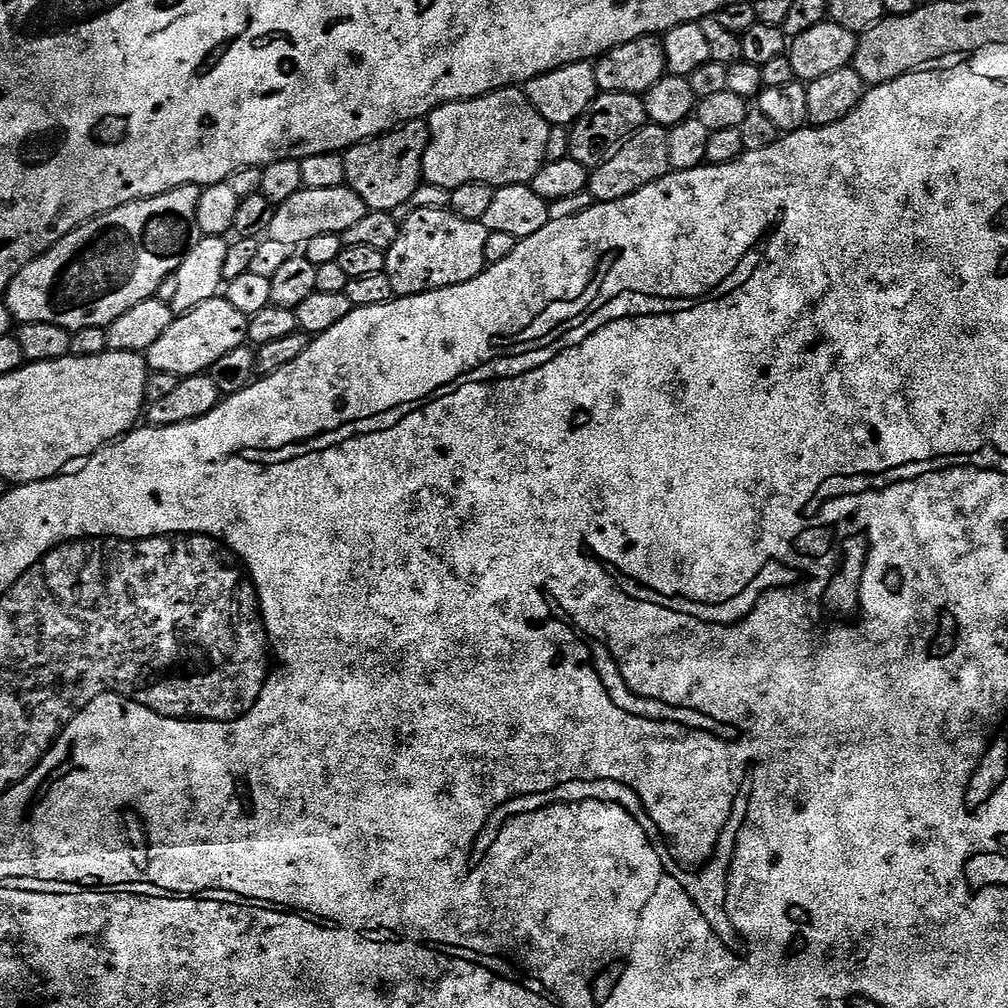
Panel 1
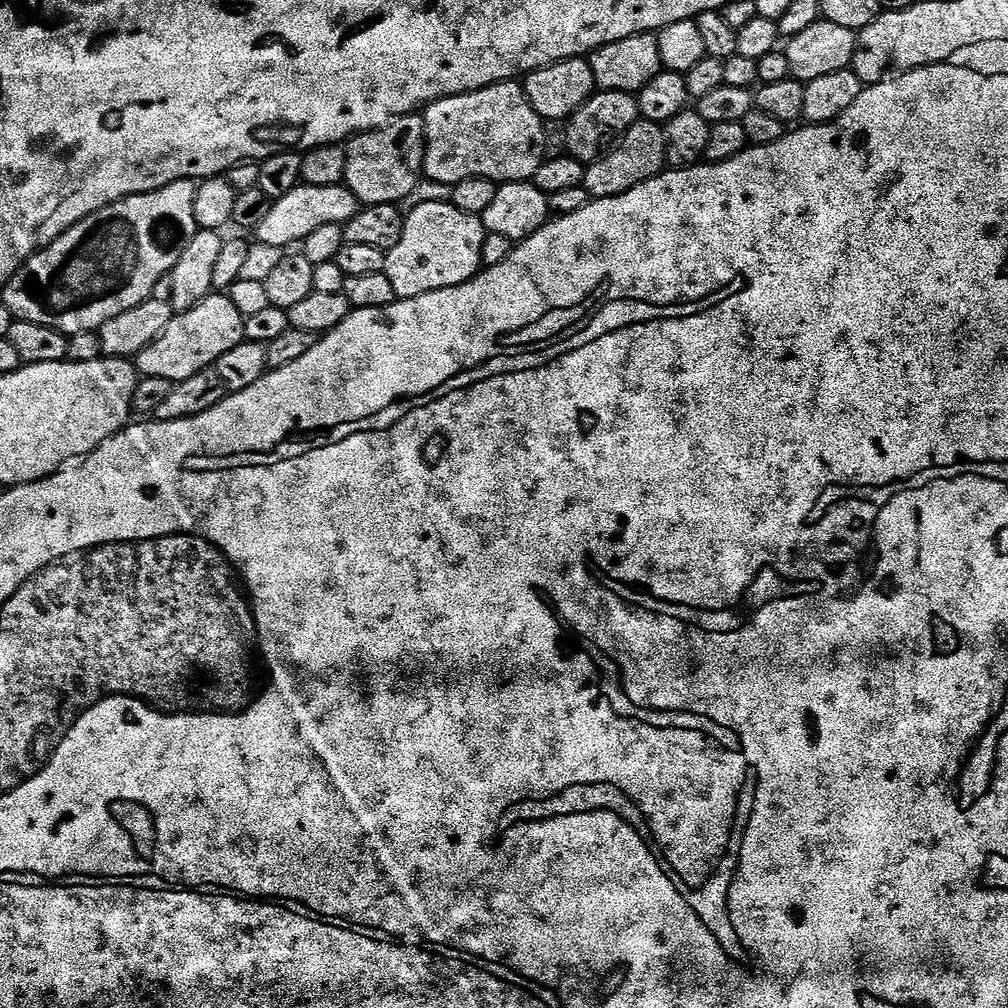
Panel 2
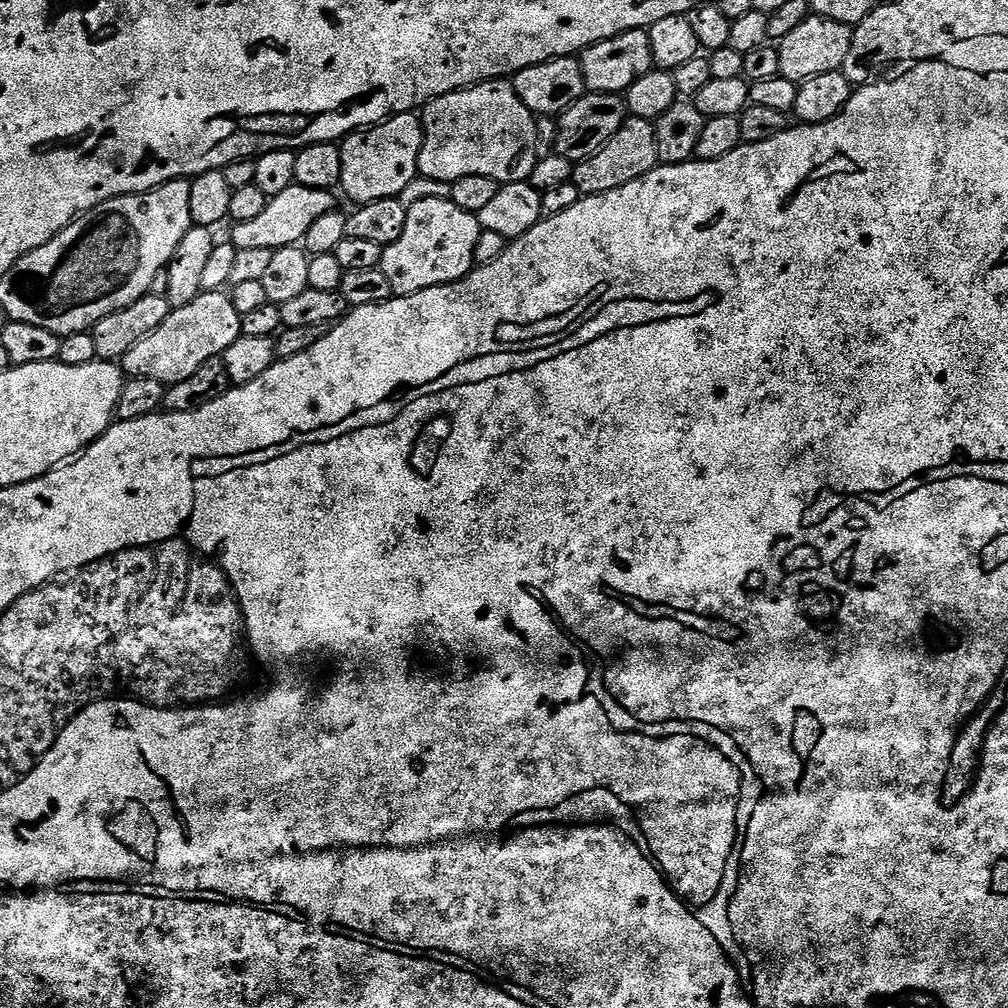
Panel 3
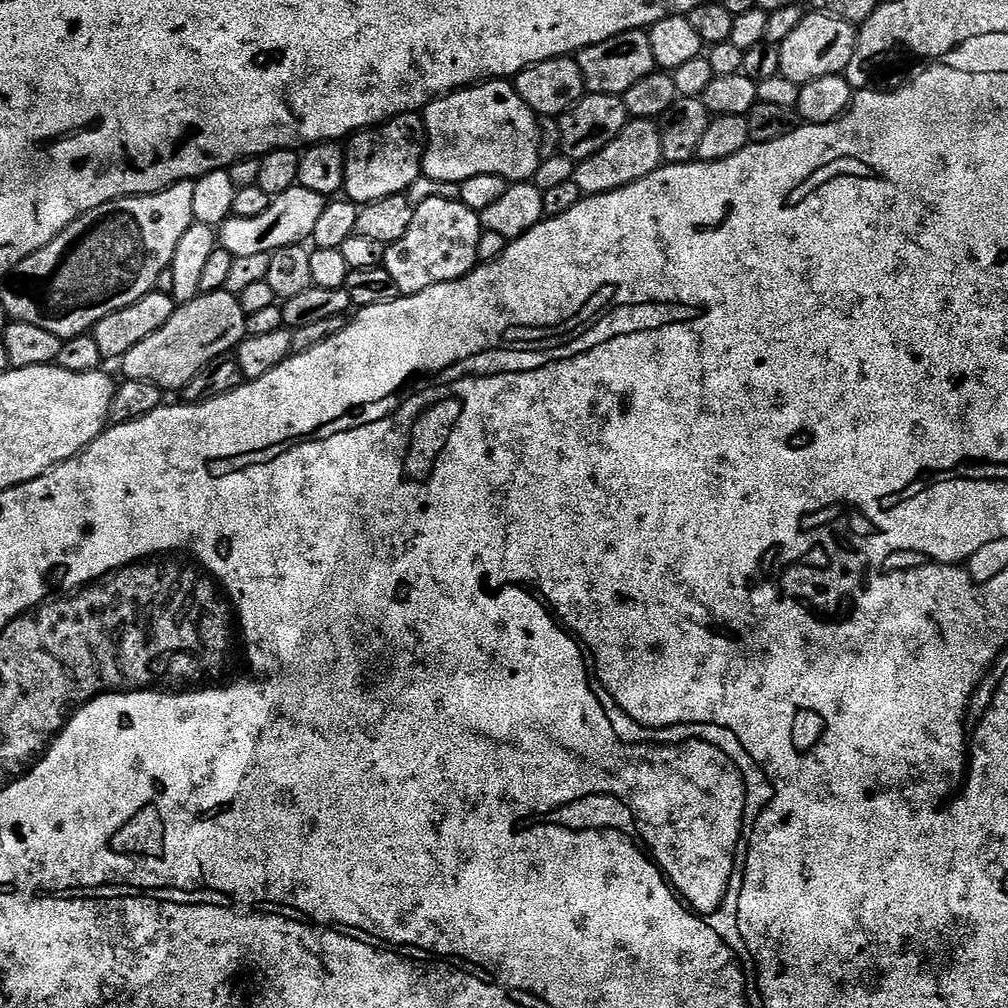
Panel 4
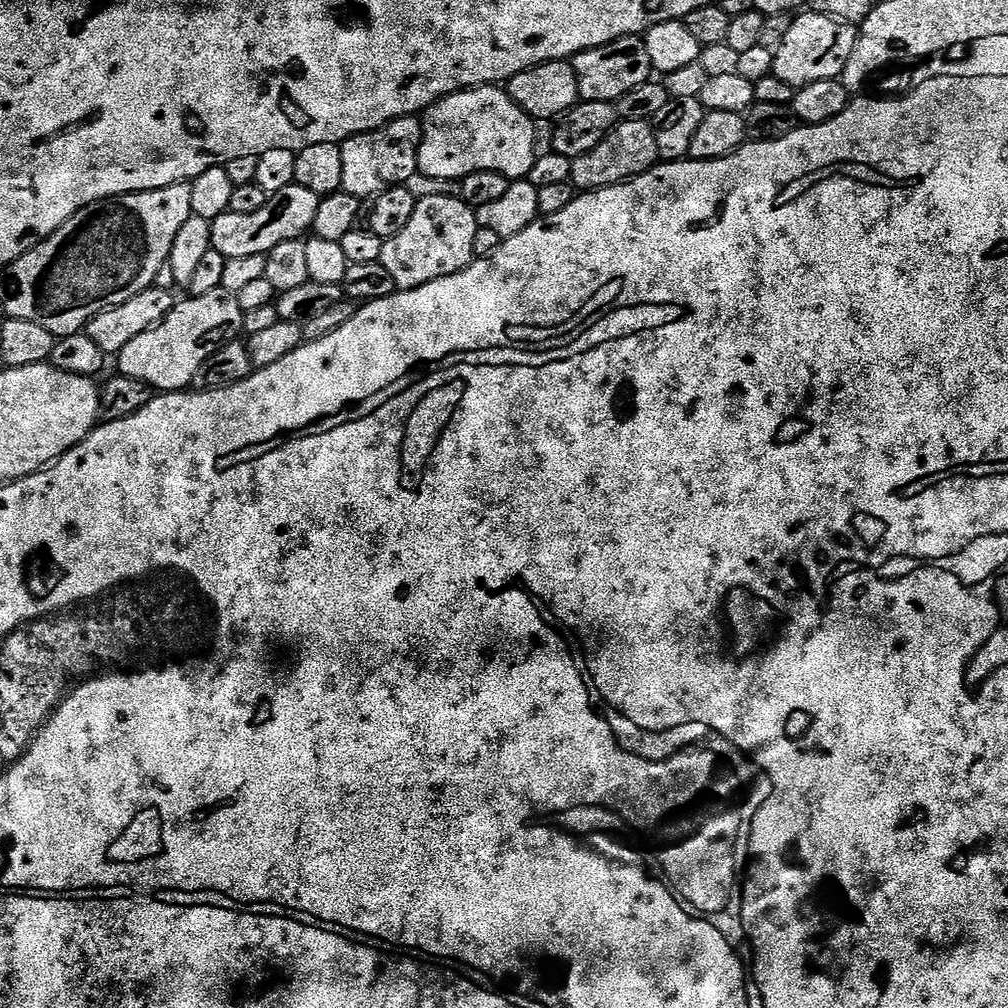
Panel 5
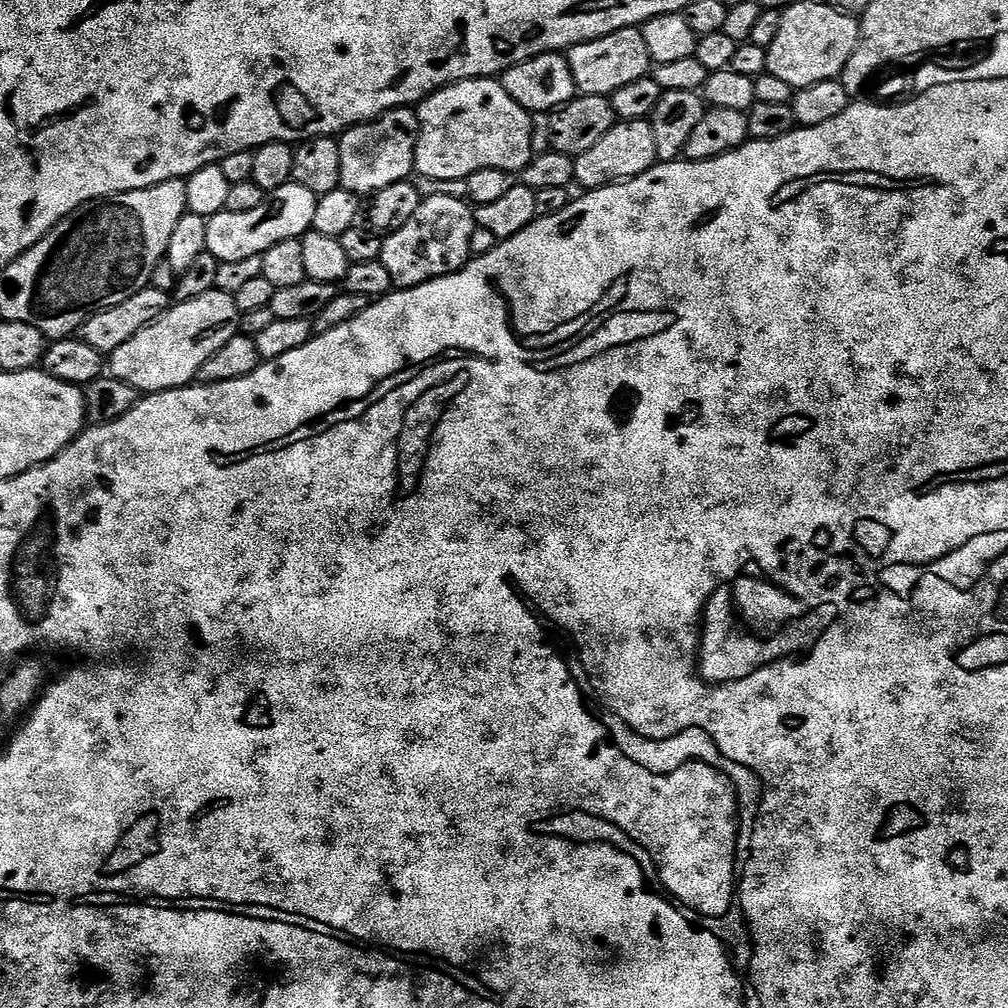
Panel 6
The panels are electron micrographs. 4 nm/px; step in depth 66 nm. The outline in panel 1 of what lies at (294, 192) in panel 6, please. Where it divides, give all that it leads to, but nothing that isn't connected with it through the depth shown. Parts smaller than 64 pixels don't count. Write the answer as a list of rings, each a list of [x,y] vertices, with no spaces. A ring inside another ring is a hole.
[[[301,188],[286,203],[279,205],[272,213],[272,221],[266,233],[267,239],[274,242],[286,242],[293,246],[303,246],[310,238],[318,238],[318,234],[343,234],[355,226],[359,220],[366,218],[369,208],[353,188],[330,188],[314,190]]]

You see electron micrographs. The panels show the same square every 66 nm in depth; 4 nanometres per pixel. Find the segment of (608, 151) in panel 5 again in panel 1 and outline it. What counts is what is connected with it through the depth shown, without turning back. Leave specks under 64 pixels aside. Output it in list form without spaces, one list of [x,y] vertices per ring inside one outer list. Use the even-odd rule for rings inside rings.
[[[647,123],[639,128],[629,140],[620,145],[606,162],[591,169],[586,191],[591,194],[597,204],[614,202],[642,190],[642,186],[650,186],[650,182],[660,180],[670,171],[670,142],[668,129],[659,124]]]

